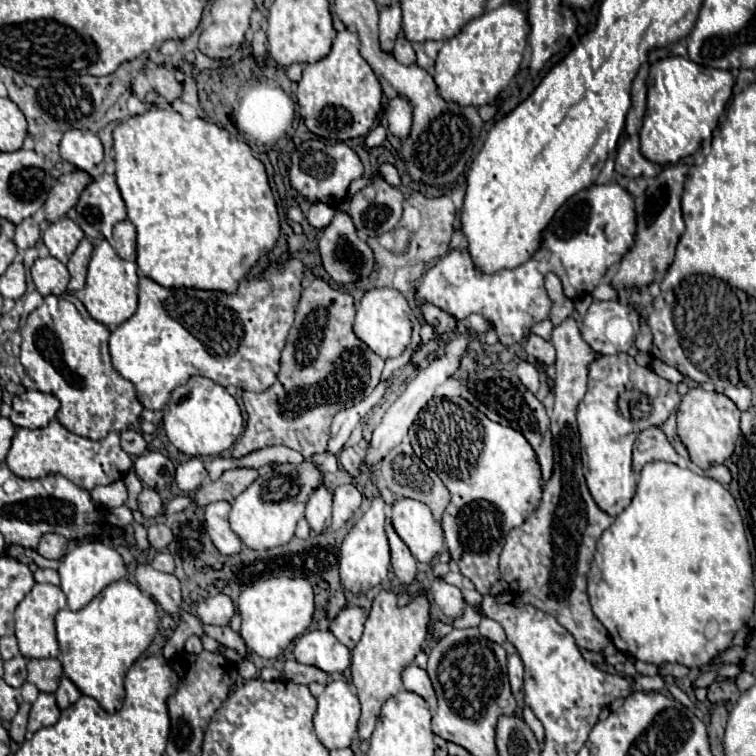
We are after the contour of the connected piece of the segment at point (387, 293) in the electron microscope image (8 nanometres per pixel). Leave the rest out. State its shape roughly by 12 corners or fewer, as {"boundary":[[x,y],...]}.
{"boundary":[[396,289],[364,293],[354,333],[382,359],[412,339],[410,305]]}

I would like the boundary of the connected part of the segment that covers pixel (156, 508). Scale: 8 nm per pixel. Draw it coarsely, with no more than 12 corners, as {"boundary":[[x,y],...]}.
{"boundary":[[144,487],[138,495],[138,511],[148,519],[162,511],[162,499]]}

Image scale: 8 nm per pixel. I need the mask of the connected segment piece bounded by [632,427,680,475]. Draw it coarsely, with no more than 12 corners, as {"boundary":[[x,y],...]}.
{"boundary":[[658,427],[644,429],[634,445],[632,469],[648,461],[678,463]]}

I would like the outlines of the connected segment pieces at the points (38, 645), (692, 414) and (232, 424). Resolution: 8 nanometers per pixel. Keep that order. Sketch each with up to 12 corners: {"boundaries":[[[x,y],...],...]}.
{"boundaries":[[[36,583],[16,607],[26,659],[60,655],[54,617],[66,607],[56,585]],[[692,387],[678,437],[700,469],[722,465],[740,437],[740,409]],[[206,377],[174,389],[164,431],[188,457],[242,433],[236,399]]]}

